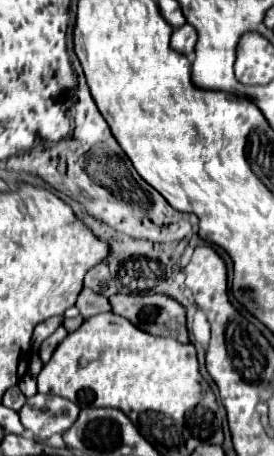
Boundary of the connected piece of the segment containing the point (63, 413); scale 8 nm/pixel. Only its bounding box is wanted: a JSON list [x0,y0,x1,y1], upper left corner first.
[19,394,79,440]

